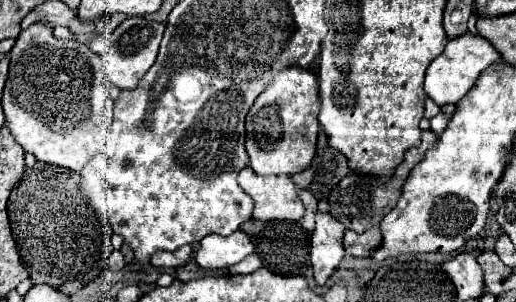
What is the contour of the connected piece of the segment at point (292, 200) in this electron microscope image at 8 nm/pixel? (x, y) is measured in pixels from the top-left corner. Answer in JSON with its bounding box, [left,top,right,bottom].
[238,166,304,222]

